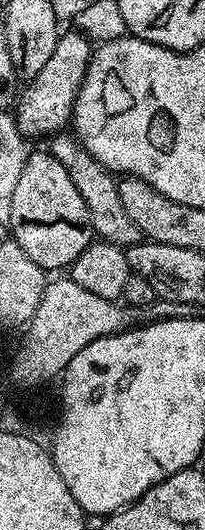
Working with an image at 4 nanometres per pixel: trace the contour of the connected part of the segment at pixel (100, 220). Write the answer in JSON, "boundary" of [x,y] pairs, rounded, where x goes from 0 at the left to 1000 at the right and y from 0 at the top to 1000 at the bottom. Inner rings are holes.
{"boundary":[[[293,249],[249,262],[244,289],[341,325],[341,340],[361,340],[361,355],[380,355],[380,370],[420,383],[420,400],[439,400],[439,423],[454,443],[473,451],[512,457],[551,457],[561,464],[620,468],[649,464],[659,457],[688,455],[693,443],[673,423],[615,408],[595,392],[595,370],[576,370],[576,336],[546,323],[522,321],[410,274],[371,260],[366,251]]]}

